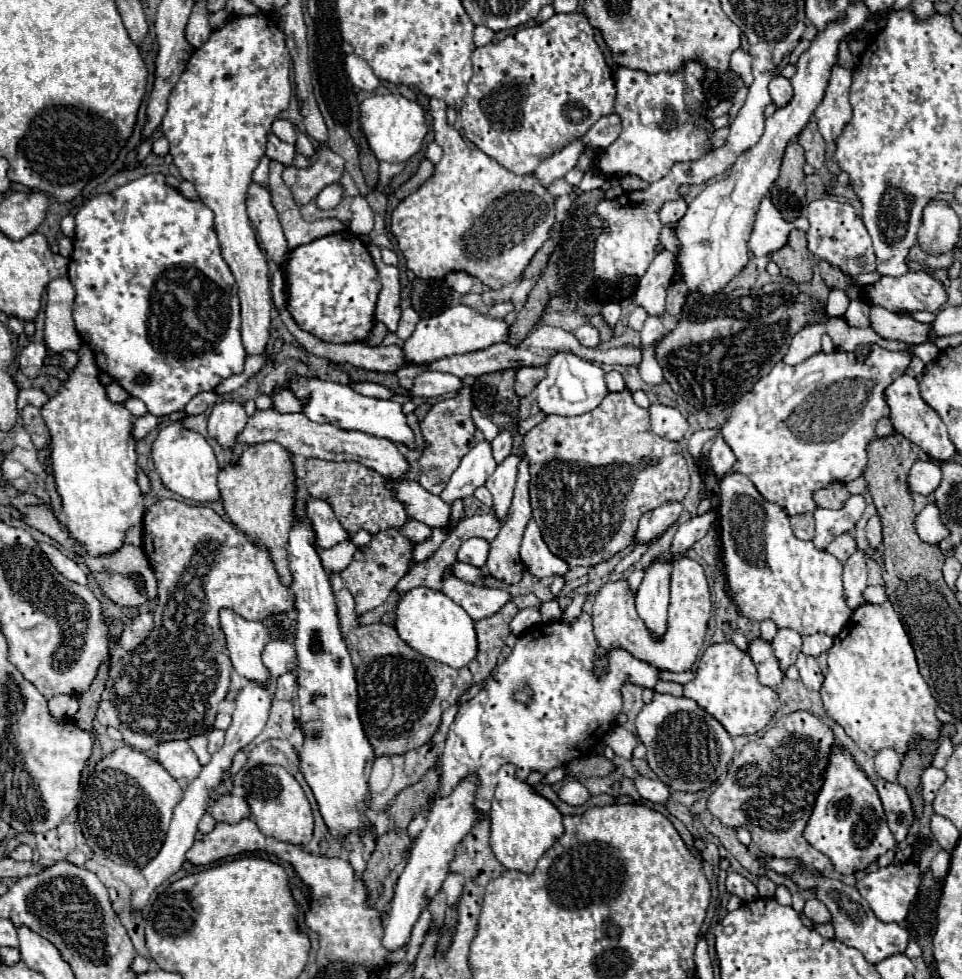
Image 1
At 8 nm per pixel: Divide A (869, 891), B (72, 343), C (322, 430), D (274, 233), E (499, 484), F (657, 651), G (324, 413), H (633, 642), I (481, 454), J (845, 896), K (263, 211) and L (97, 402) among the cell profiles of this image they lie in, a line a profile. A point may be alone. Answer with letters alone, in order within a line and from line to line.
A
B
C
D K
E
F H
G
I
J
L

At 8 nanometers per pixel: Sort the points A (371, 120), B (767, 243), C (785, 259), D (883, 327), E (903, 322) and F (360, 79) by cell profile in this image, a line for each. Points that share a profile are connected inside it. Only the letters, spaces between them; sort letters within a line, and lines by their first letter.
A
B
C
D E
F

